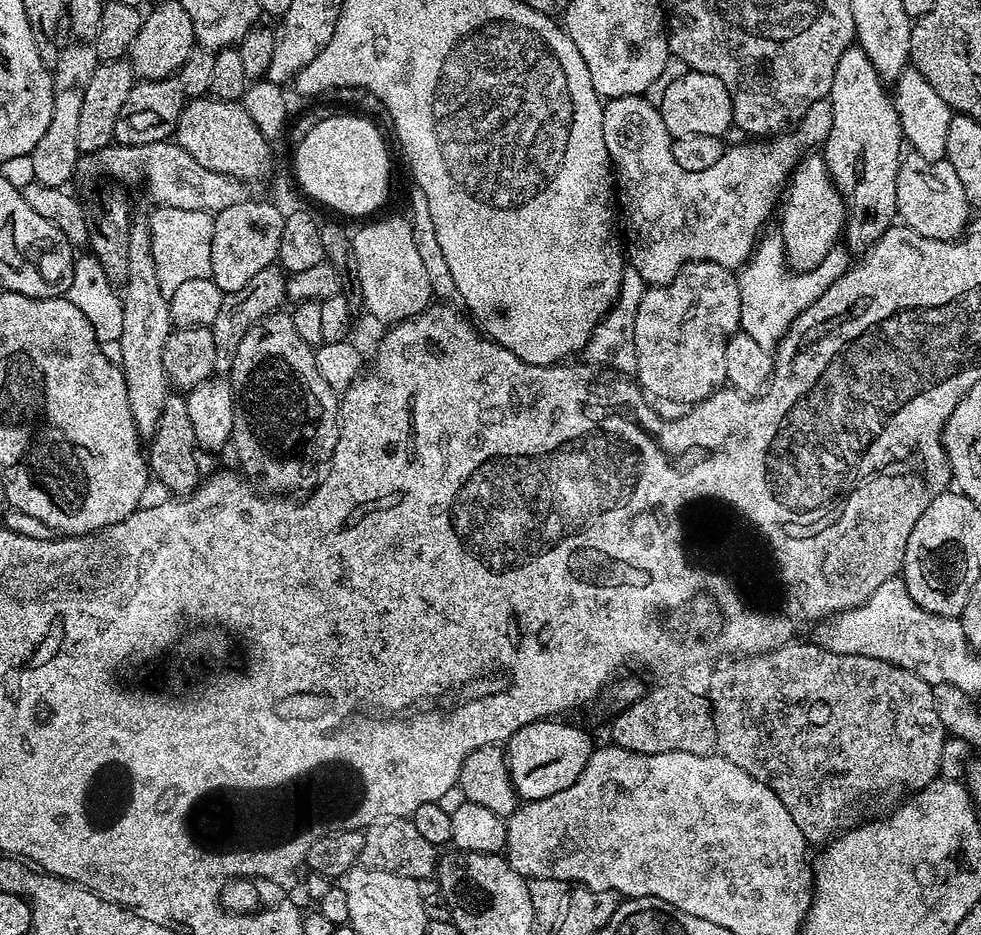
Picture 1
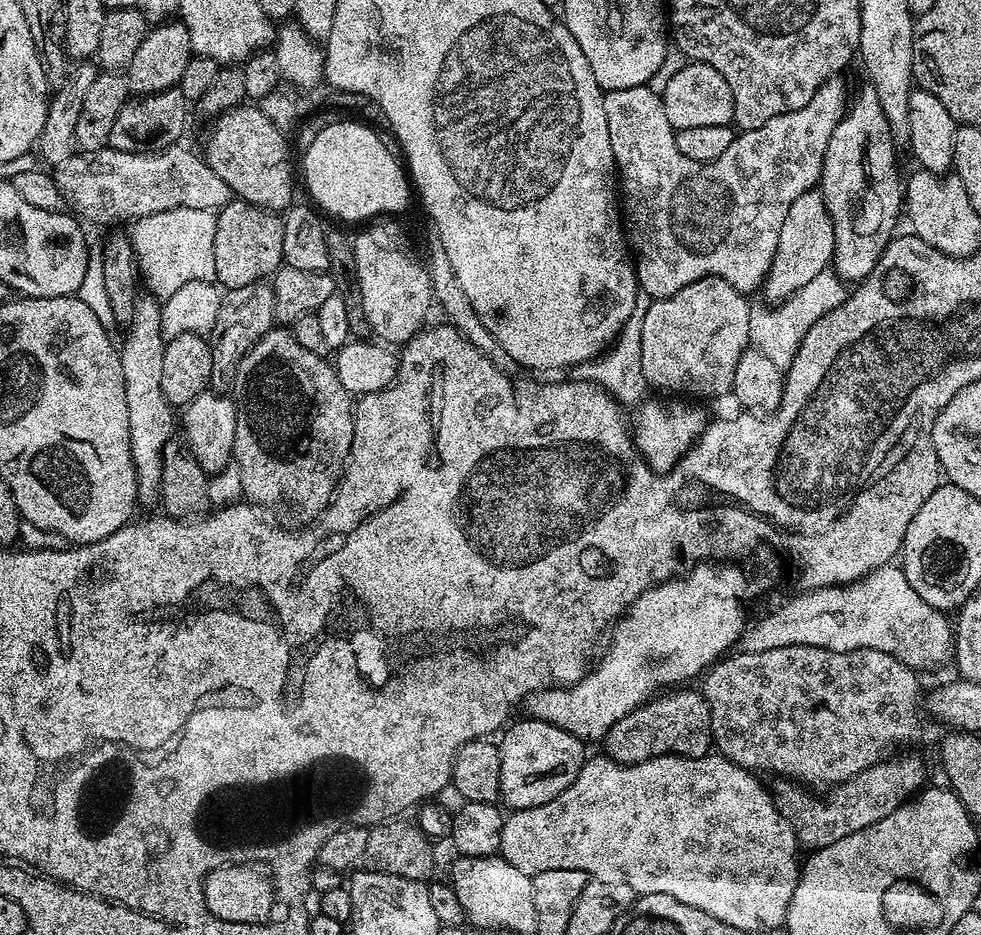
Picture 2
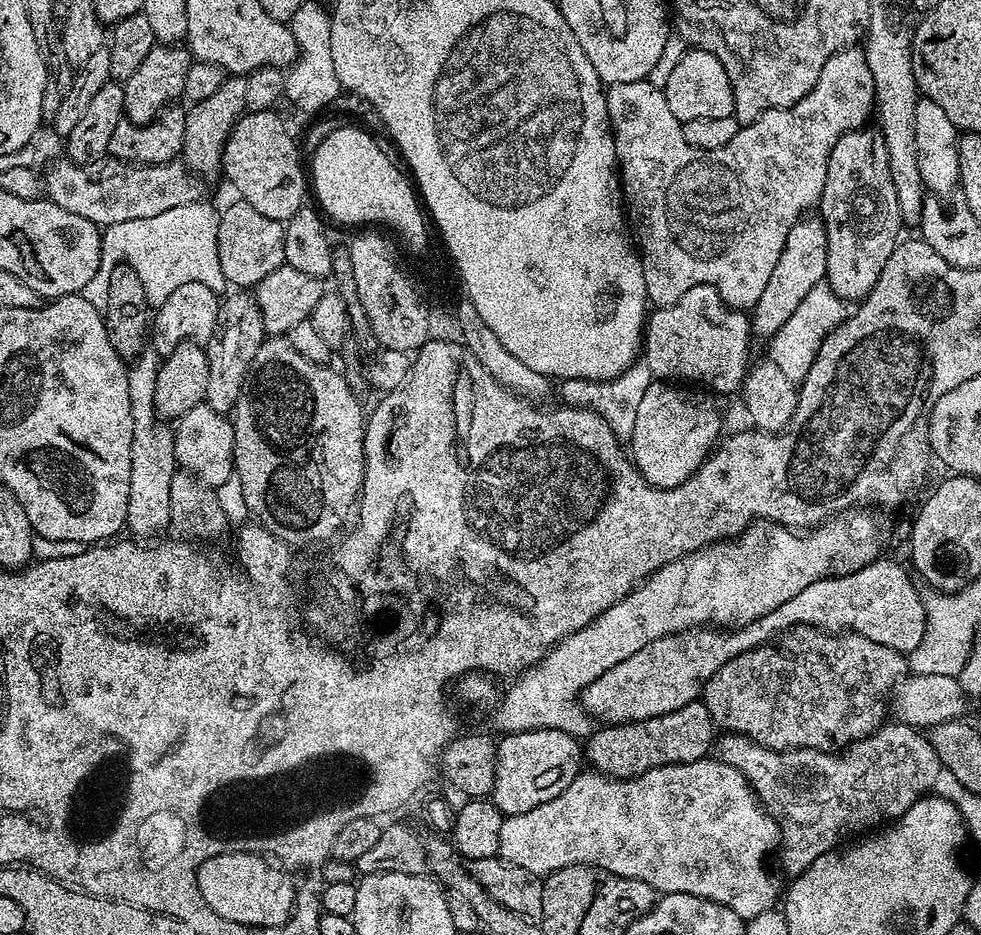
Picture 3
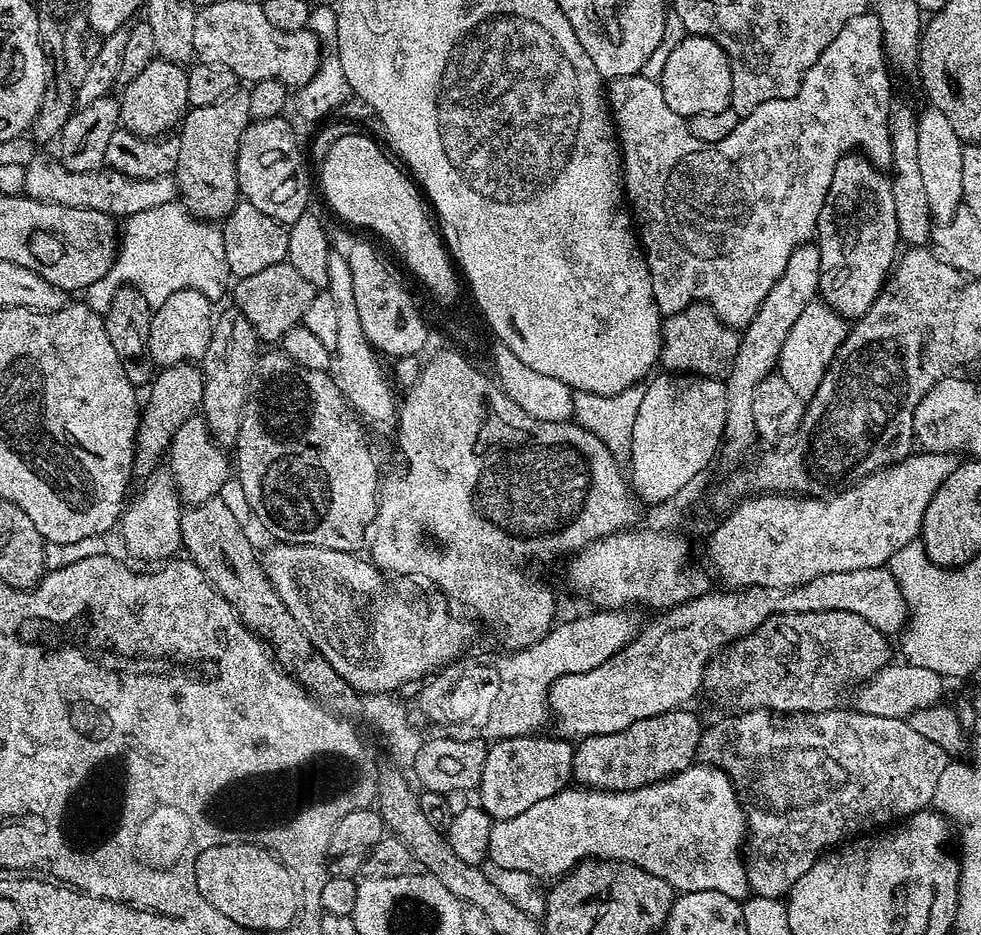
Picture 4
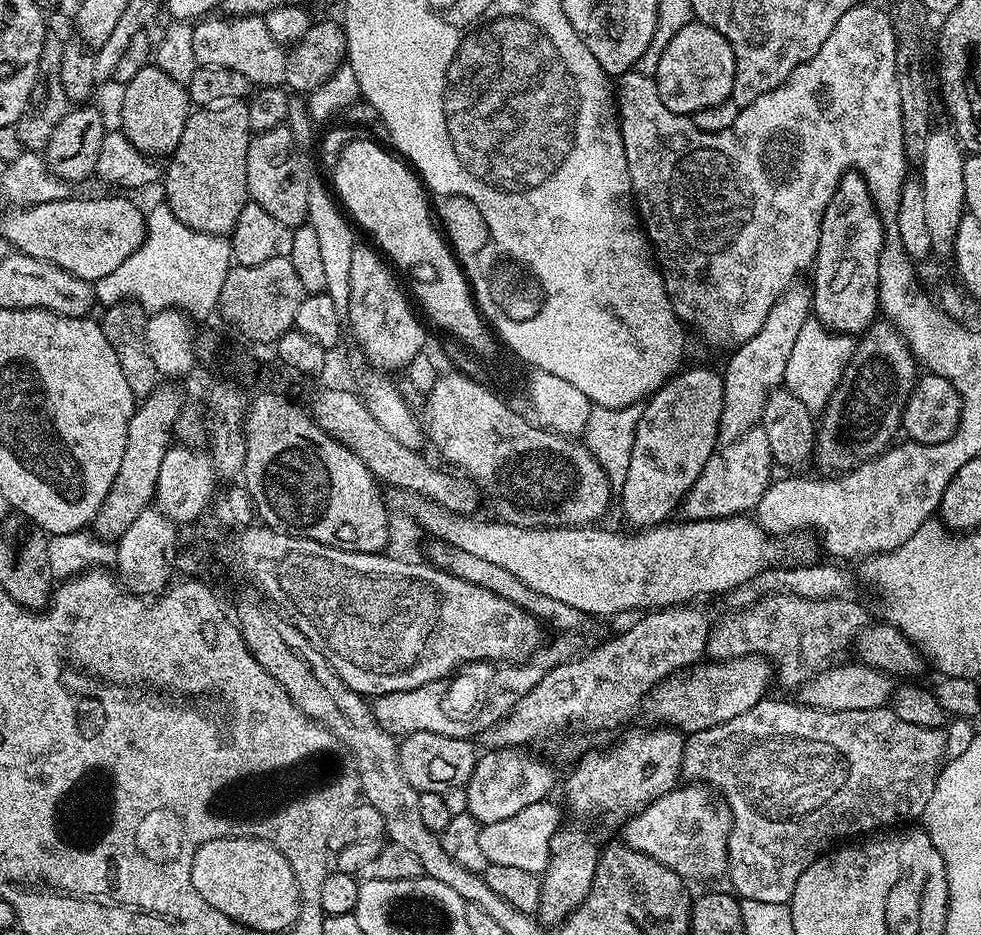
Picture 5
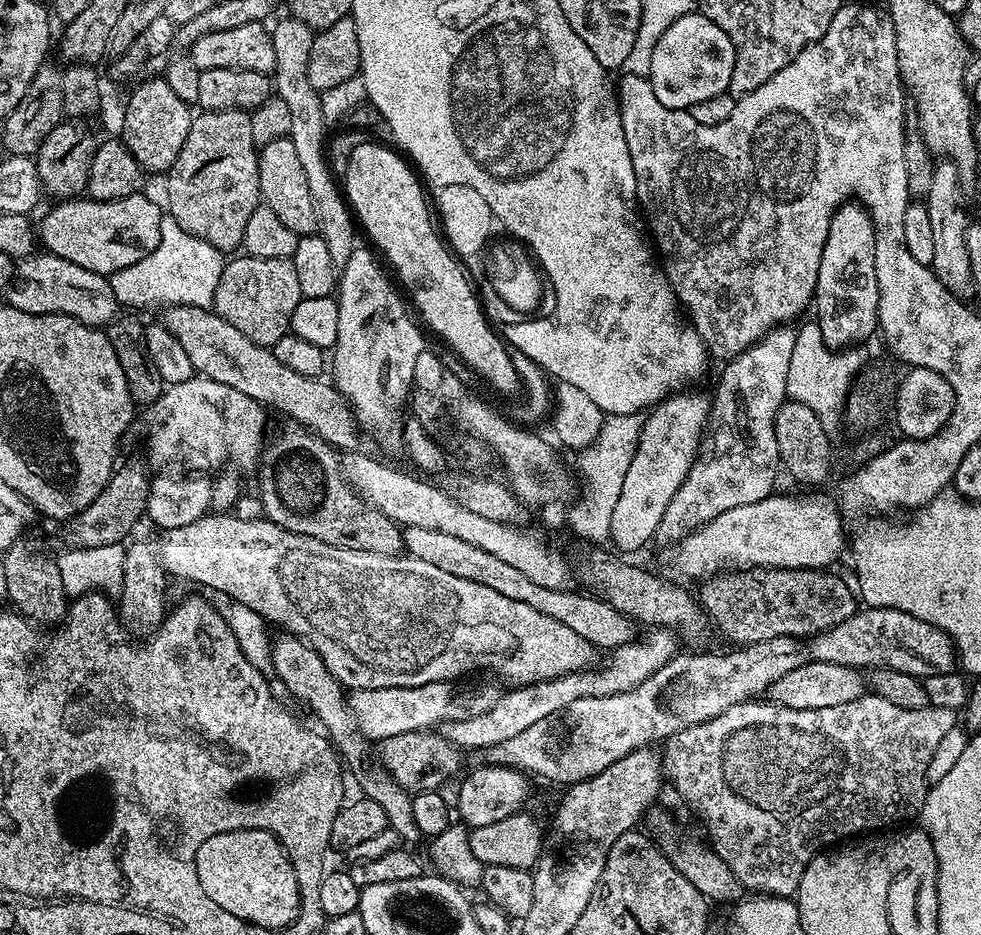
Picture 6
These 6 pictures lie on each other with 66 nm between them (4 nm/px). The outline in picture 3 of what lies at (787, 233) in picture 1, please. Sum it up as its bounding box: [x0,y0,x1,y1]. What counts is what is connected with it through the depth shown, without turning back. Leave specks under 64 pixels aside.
[750,214,827,338]

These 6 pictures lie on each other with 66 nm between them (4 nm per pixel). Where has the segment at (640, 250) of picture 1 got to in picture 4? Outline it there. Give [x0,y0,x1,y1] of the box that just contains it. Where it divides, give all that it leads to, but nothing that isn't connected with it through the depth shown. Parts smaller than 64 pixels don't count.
[606,10,894,330]

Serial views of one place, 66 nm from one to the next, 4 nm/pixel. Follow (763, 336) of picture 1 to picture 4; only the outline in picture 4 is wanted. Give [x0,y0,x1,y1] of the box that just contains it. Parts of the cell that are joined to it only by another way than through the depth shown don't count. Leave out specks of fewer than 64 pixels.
[778,302,849,398]

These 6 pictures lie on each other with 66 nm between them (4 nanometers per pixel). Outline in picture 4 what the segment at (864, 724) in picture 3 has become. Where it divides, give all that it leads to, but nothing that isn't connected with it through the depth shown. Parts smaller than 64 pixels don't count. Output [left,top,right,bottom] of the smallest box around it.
[703,610,893,714]

